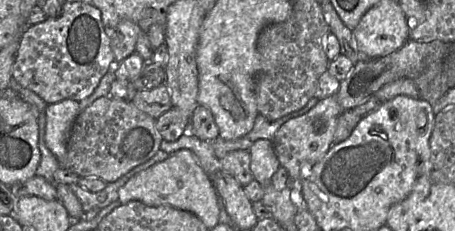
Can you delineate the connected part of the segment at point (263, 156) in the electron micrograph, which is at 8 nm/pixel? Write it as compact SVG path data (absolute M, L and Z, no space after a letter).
M257 140L249 150L250 167L254 179L263 187L272 183L272 177L281 166L272 141Z

